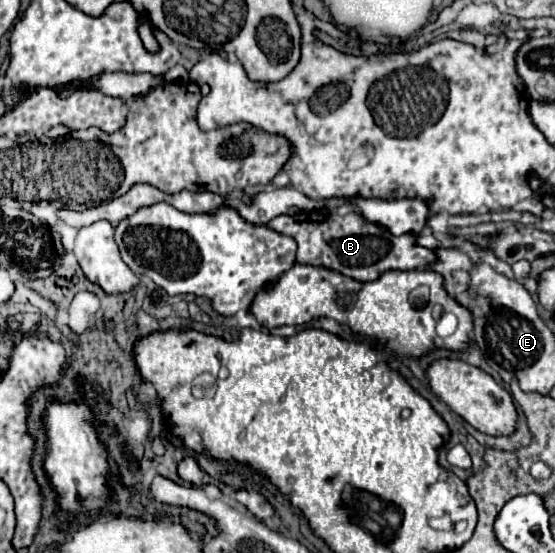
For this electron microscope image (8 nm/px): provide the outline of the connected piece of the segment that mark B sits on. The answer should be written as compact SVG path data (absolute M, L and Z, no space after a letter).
M329 214L321 222L309 222L309 220L299 222L295 216L279 216L271 220L271 228L295 238L299 246L297 262L323 266L361 282L377 280L387 270L423 268L425 264L435 260L431 250L415 244L413 234L391 236L389 232L383 232L383 228L375 228L375 224L367 224L365 220L359 220L359 216L355 214L347 214L347 216Z

